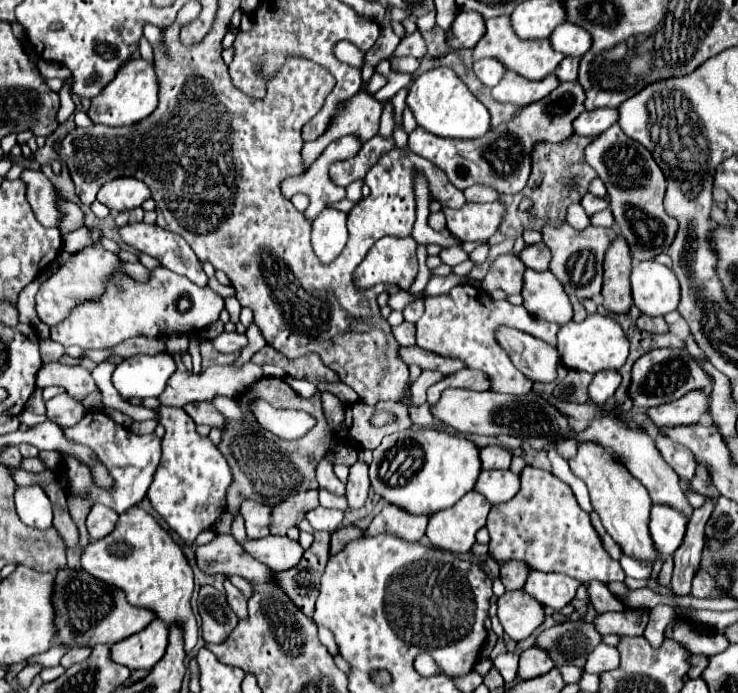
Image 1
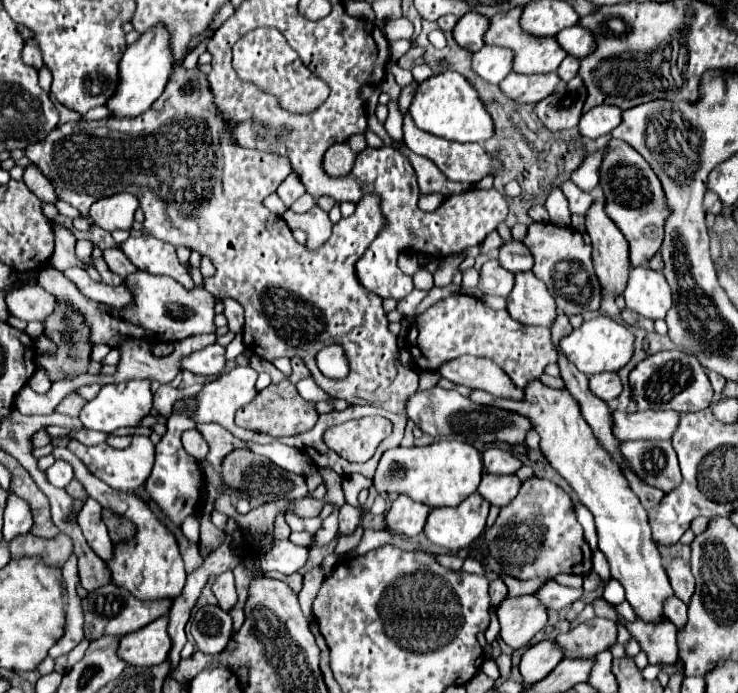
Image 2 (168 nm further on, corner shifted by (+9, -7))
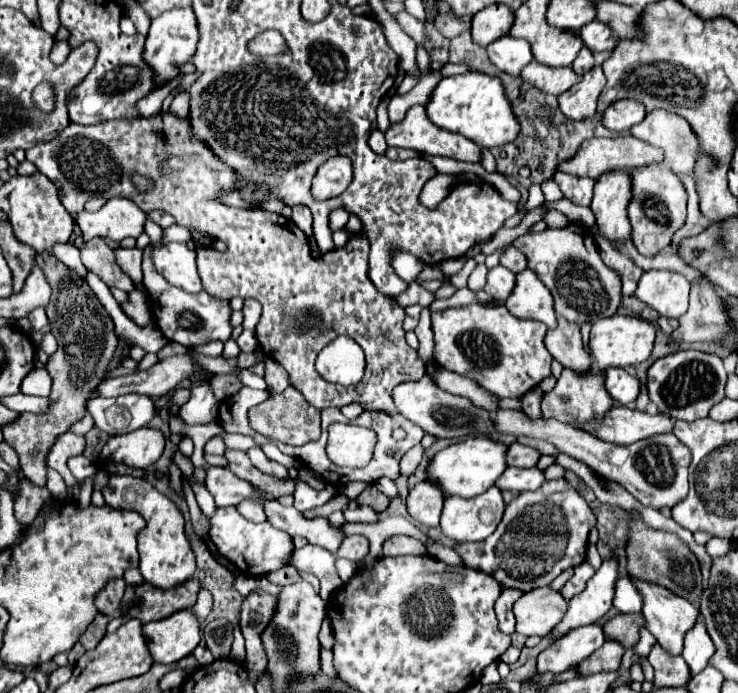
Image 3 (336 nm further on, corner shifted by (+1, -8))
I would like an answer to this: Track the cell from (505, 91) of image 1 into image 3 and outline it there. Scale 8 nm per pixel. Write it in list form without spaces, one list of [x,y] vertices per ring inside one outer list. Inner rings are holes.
[[[532,60],[524,70],[522,70],[522,80],[530,82],[532,86],[540,88],[546,94],[554,94],[560,96],[562,92],[566,92],[568,88],[572,88],[578,82],[578,76],[574,74],[574,70],[570,66],[566,68],[552,68],[546,64],[540,64],[536,60]]]

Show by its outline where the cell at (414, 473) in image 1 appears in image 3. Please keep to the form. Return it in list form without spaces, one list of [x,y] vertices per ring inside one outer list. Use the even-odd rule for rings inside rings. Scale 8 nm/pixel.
[[[472,436],[462,442],[456,442],[444,450],[440,450],[434,460],[428,466],[428,480],[434,480],[446,496],[462,496],[462,498],[474,498],[482,492],[486,492],[490,486],[496,484],[496,480],[506,470],[506,450],[508,444],[488,438],[488,436]]]

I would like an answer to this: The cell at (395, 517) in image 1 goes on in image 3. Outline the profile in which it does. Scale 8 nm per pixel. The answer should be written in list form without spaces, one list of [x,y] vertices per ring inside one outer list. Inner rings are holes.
[[[430,480],[418,482],[408,494],[408,512],[410,512],[410,516],[416,522],[424,524],[426,528],[438,526],[442,504],[444,504],[444,494]]]

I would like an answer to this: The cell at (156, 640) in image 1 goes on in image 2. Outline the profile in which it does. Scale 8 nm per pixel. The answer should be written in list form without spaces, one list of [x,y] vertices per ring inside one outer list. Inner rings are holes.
[[[158,617],[154,623],[120,639],[116,655],[134,667],[152,667],[166,661],[170,651],[170,637],[166,633],[168,619]]]

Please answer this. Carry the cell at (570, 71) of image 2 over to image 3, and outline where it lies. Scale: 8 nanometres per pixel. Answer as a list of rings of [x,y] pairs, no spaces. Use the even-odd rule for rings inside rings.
[[[584,46],[584,48],[580,50],[580,54],[576,56],[572,68],[574,68],[574,72],[576,72],[578,76],[582,76],[582,74],[588,72],[592,66],[594,66],[594,56],[592,56],[592,52]]]

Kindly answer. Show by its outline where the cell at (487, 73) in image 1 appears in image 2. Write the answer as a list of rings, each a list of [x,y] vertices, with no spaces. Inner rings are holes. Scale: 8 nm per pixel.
[[[482,47],[478,53],[474,53],[472,69],[478,73],[484,81],[498,85],[510,71],[512,55],[504,47]]]

